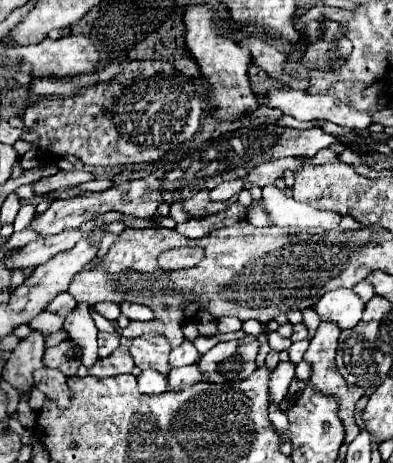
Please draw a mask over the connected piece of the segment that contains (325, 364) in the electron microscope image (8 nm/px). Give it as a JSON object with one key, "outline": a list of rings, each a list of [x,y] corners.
{"outline":[[[321,323],[321,325],[319,325],[319,331],[317,331],[315,339],[311,339],[311,345],[309,345],[309,349],[305,351],[305,357],[303,357],[303,359],[305,359],[305,361],[309,363],[309,367],[311,367],[311,377],[309,377],[307,383],[309,383],[317,393],[335,397],[335,399],[339,401],[339,419],[343,421],[343,427],[345,427],[343,445],[349,445],[349,443],[355,439],[355,435],[359,433],[359,427],[357,427],[357,423],[355,423],[353,413],[355,413],[357,401],[365,395],[365,389],[359,387],[359,385],[349,385],[349,383],[341,377],[341,373],[337,371],[337,367],[335,367],[335,353],[337,353],[339,333],[341,333],[341,331],[335,327],[335,323]]]}

